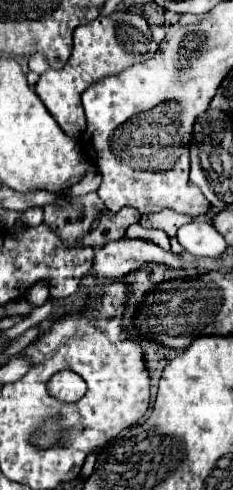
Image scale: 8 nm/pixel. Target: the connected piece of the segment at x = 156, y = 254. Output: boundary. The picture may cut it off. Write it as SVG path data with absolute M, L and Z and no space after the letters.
M121 238L117 242L105 244L101 250L95 250L93 270L97 272L97 282L105 282L123 278L129 272L135 272L149 264L183 268L183 260L177 254L163 250L153 242Z

